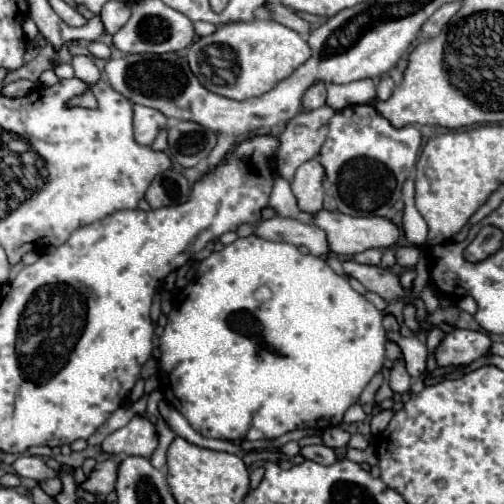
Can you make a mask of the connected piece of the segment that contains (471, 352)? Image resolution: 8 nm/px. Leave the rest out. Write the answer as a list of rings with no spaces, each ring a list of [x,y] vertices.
[[[456,329],[442,337],[440,345],[434,349],[434,359],[438,367],[468,365],[488,353],[490,347],[492,341],[488,333]]]

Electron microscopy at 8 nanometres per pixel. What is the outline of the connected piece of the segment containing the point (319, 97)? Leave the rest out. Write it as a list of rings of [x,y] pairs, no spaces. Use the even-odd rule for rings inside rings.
[[[318,81],[306,89],[302,97],[302,109],[318,109],[326,103],[326,83]]]

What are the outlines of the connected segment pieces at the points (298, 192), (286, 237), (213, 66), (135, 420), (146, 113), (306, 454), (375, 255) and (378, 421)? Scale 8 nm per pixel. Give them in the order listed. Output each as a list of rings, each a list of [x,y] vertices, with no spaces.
[[[310,159],[302,163],[294,175],[292,181],[292,193],[298,199],[298,205],[306,213],[316,213],[322,209],[322,199],[324,199],[324,189],[322,189],[322,179],[326,171],[320,161]]]
[[[286,217],[262,219],[254,227],[254,235],[270,241],[292,243],[296,247],[308,247],[308,251],[318,257],[328,253],[328,241],[324,231],[314,225],[304,225],[296,219],[286,219]]]
[[[256,19],[218,27],[216,33],[200,37],[196,43],[192,43],[186,57],[192,73],[206,89],[240,101],[258,97],[270,91],[278,81],[290,77],[302,63],[310,59],[310,47],[300,33],[272,19]]]
[[[134,415],[126,427],[110,433],[102,441],[102,449],[110,455],[150,457],[156,447],[158,447],[156,427],[142,415]]]
[[[134,107],[134,135],[140,145],[152,145],[158,131],[166,127],[166,117],[150,107]]]
[[[308,445],[308,447],[302,447],[300,455],[304,459],[310,459],[310,461],[316,461],[316,463],[322,463],[322,465],[330,465],[330,463],[336,461],[334,449],[326,447],[326,445]]]
[[[366,249],[358,255],[354,255],[352,259],[358,263],[366,263],[366,265],[378,265],[380,257],[382,257],[382,249]]]
[[[380,411],[378,415],[372,417],[372,433],[378,435],[388,427],[388,423],[390,423],[390,411]]]

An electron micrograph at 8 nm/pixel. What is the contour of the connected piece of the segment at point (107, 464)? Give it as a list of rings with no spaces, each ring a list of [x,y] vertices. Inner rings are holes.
[[[106,459],[102,463],[96,463],[90,479],[82,485],[86,491],[96,493],[96,495],[108,495],[114,491],[116,483],[116,459]]]

